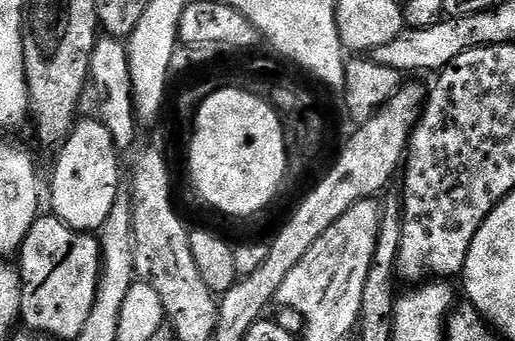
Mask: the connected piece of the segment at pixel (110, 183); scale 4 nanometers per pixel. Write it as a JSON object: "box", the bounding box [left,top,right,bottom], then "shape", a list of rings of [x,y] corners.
{"box":[50,118,120,232],"shape":[[[98,118],[77,119],[58,152],[50,182],[51,213],[80,232],[99,230],[120,195],[119,153],[110,130]]]}

